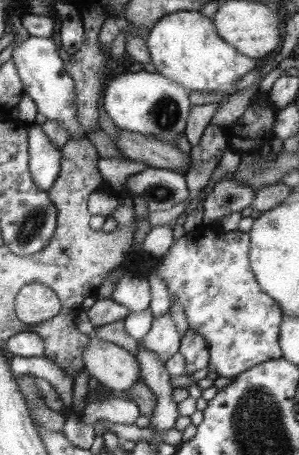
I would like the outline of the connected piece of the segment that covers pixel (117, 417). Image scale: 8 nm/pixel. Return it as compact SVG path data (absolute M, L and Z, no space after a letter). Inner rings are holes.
M88 395L82 398L84 412L80 416L86 424L94 424L97 420L107 420L118 424L133 424L139 414L139 410L133 400L106 397L93 401Z

